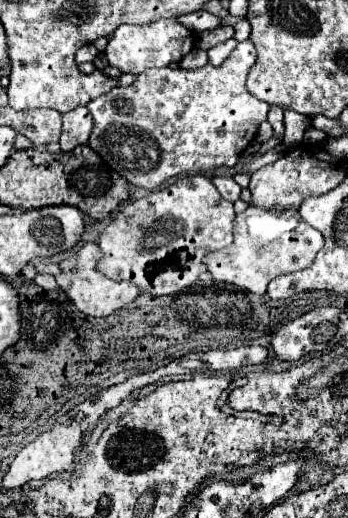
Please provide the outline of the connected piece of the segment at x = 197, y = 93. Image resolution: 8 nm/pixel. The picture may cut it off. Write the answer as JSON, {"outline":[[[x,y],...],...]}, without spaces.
{"outline":[[[247,39],[247,41],[241,41],[237,45],[237,49],[229,55],[229,59],[219,65],[219,67],[211,67],[211,65],[205,65],[205,67],[199,67],[199,69],[171,69],[171,67],[161,67],[161,69],[149,69],[145,73],[139,75],[139,79],[129,85],[129,87],[115,87],[113,91],[93,99],[87,103],[87,109],[91,111],[91,117],[93,117],[93,131],[91,131],[91,137],[89,137],[89,147],[99,153],[99,157],[111,167],[115,169],[117,173],[125,175],[125,179],[129,183],[135,183],[137,187],[141,189],[147,189],[147,191],[153,191],[157,189],[161,183],[177,177],[177,175],[183,175],[183,173],[189,173],[189,171],[211,171],[211,169],[217,169],[217,167],[235,167],[237,159],[239,159],[239,153],[243,153],[253,141],[255,141],[255,135],[257,135],[257,129],[261,125],[261,121],[267,119],[267,111],[269,111],[269,105],[257,97],[253,97],[247,87],[245,87],[245,79],[247,79],[247,73],[249,69],[255,65],[256,61],[256,49],[253,47],[253,43]]]}

